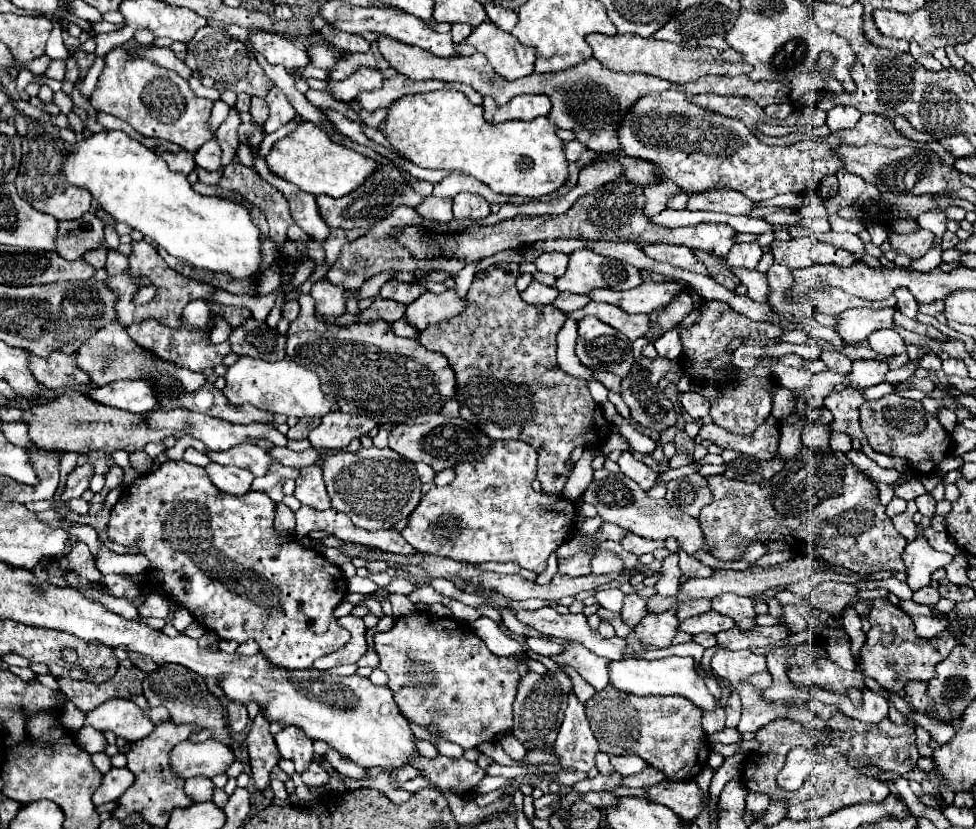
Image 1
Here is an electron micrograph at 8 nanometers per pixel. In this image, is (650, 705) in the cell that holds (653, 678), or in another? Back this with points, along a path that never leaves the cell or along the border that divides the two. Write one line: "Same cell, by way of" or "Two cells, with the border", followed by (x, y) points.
Two cells, with the border (609, 686), (615, 687), (618, 691), (639, 696), (680, 696), (690, 700), (695, 706), (700, 707), (703, 712)

